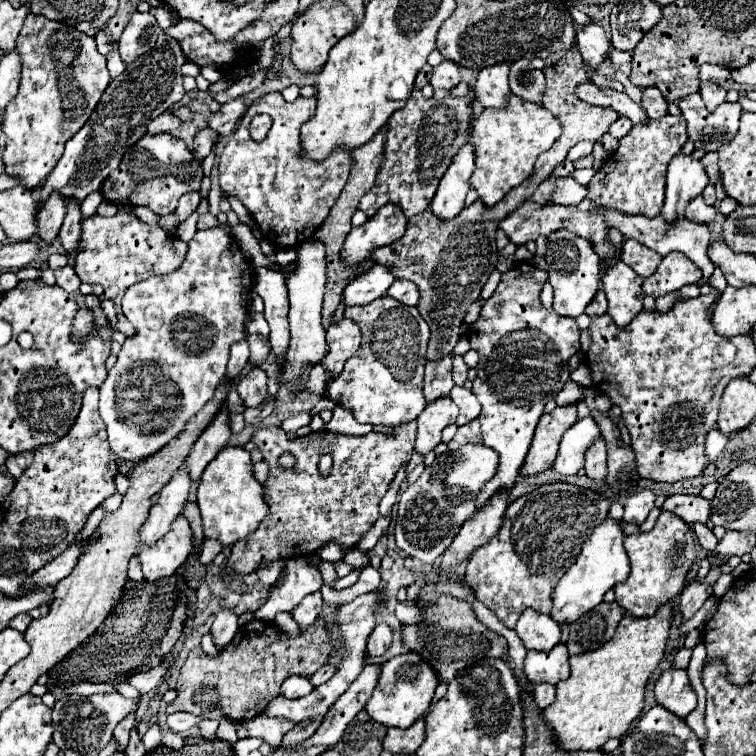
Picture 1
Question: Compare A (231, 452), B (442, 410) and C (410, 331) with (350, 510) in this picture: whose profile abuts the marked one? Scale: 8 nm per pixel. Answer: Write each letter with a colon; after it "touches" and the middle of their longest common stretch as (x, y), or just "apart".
A: touches (261, 522)
B: touches (415, 435)
C: touches (404, 423)

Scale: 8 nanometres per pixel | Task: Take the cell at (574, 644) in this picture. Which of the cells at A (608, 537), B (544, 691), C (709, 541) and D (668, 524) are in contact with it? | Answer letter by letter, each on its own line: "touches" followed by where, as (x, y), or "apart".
A: touches (585, 612)
B: apart
C: apart
D: touches (621, 607)

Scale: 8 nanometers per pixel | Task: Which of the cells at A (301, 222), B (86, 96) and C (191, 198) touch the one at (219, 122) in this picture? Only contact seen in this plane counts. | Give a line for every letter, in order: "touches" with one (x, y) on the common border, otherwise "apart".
A: touches (237, 124)
B: apart
C: apart

